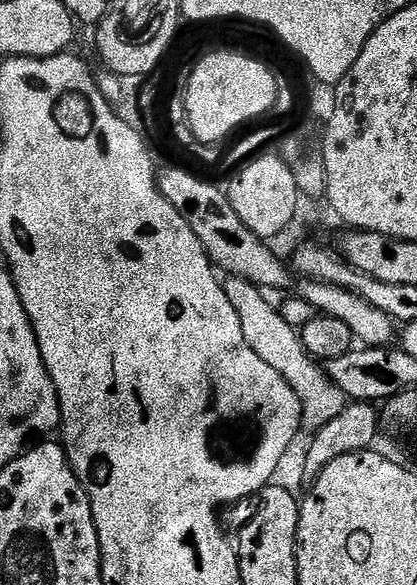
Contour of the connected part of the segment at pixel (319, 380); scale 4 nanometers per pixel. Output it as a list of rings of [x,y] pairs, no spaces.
[[[227,277],[224,289],[232,308],[236,308],[236,316],[240,316],[240,329],[244,331],[244,340],[248,340],[248,348],[252,348],[252,352],[256,352],[256,356],[260,356],[260,360],[266,361],[271,368],[276,368],[276,372],[288,380],[292,392],[296,392],[302,405],[303,423],[307,427],[310,425],[311,431],[316,431],[328,424],[328,420],[340,416],[342,409],[348,405],[346,394],[336,388],[325,369],[303,348],[299,331],[282,319],[279,307],[270,306],[265,298],[267,295],[244,279]]]

